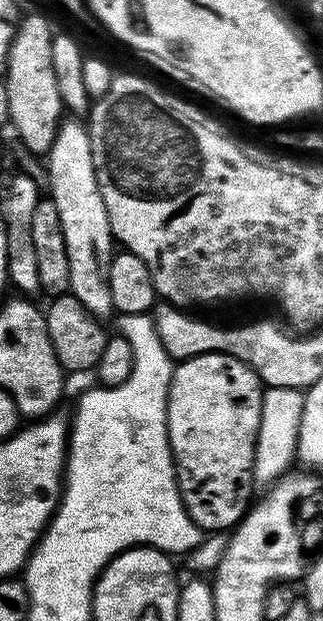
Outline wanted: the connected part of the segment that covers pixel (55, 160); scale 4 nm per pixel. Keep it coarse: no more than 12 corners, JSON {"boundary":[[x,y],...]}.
{"boundary":[[66,118],[46,154],[74,295],[108,294],[114,255],[87,127]]}

